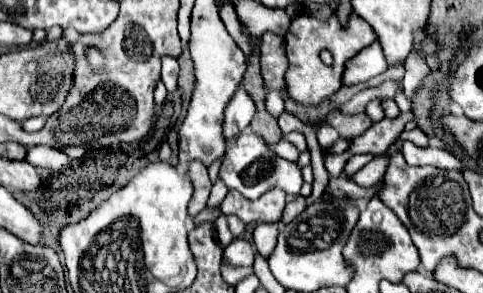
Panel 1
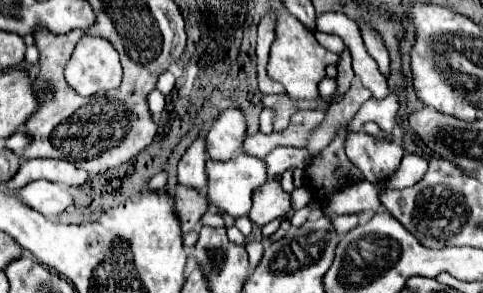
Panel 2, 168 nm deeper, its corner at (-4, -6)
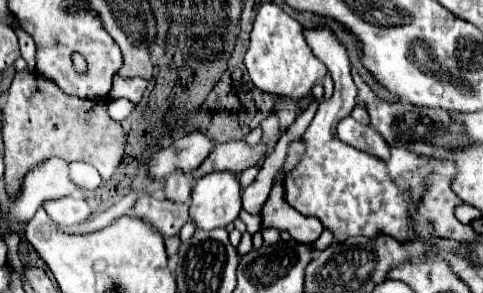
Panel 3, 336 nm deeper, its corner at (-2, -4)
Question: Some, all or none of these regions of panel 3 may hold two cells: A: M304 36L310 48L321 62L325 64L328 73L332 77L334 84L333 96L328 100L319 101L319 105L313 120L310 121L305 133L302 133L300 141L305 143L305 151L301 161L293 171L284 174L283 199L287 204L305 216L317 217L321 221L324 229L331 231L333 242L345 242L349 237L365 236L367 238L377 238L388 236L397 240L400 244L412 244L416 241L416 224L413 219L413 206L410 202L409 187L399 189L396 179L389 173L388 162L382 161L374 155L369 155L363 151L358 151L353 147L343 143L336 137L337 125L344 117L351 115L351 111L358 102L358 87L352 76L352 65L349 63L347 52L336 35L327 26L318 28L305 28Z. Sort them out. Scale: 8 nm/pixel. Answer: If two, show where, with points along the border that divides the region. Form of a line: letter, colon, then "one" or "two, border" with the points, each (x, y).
A: one

